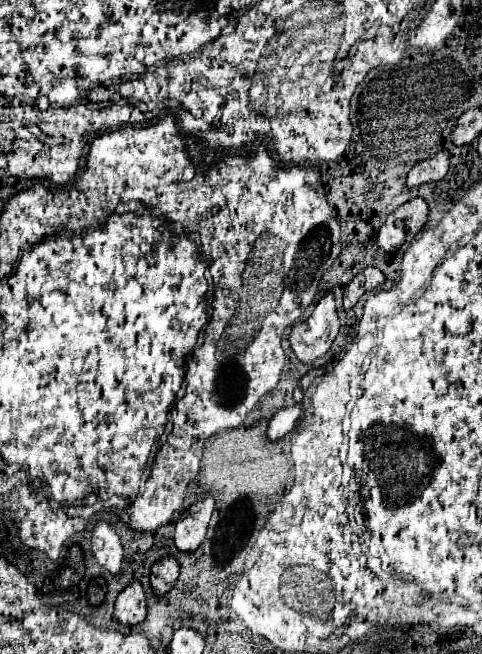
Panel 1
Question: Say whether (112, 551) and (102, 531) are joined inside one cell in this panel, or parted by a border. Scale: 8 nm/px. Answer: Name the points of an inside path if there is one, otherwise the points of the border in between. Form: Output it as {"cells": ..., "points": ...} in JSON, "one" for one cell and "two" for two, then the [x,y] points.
{"cells":"one","points":[[117,550]]}

